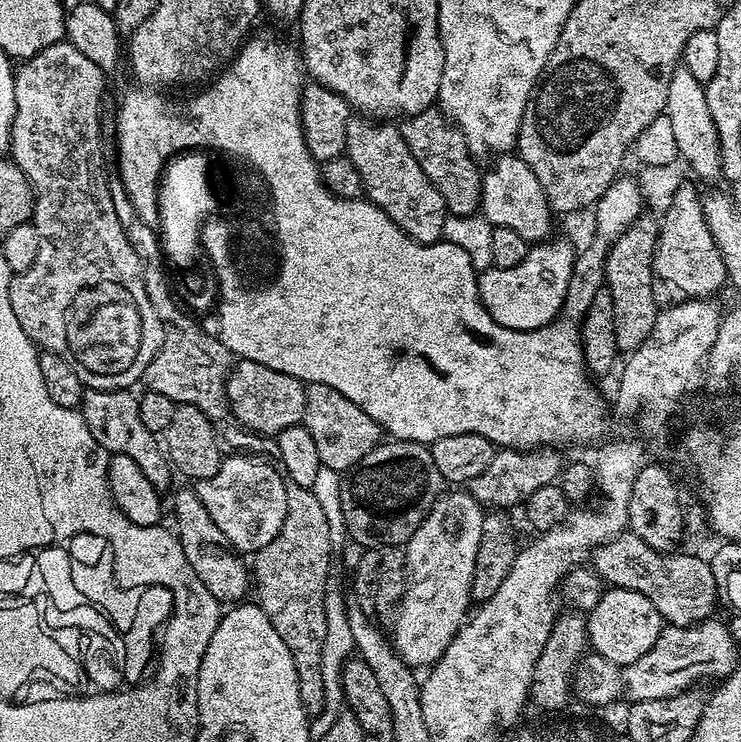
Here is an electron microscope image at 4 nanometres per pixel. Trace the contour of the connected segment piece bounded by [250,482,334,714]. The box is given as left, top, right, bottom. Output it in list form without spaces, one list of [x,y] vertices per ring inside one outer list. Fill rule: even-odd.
[[[288,482],[286,522],[282,522],[278,538],[266,542],[250,560],[255,599],[266,618],[270,618],[270,626],[282,634],[282,642],[290,649],[294,670],[298,670],[298,694],[302,694],[302,706],[309,714],[316,714],[326,703],[322,686],[322,641],[326,639],[324,594],[330,582],[328,559],[332,556],[332,547],[330,522],[326,522],[326,513],[312,489]]]

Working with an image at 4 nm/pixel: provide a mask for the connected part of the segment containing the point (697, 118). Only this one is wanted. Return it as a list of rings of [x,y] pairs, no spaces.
[[[683,66],[677,67],[676,73],[670,78],[670,90],[666,90],[666,106],[664,107],[664,115],[670,118],[670,127],[674,129],[674,142],[678,142],[678,150],[682,158],[689,163],[691,175],[698,176],[702,180],[720,180],[720,147],[718,146],[718,130],[714,130],[714,118],[710,118],[710,106],[706,106],[706,94],[704,93],[705,85],[700,84],[694,74],[690,74],[690,70],[686,70]]]

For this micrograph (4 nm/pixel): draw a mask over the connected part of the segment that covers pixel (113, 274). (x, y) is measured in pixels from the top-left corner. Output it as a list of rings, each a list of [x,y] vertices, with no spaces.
[[[61,42],[54,46],[46,46],[34,58],[23,61],[15,69],[14,78],[14,102],[16,113],[14,114],[14,126],[12,127],[12,147],[10,158],[26,174],[34,193],[32,205],[31,224],[38,230],[38,254],[34,257],[34,266],[25,272],[17,272],[10,282],[10,306],[18,317],[18,326],[32,339],[37,349],[58,354],[58,358],[66,361],[66,366],[71,366],[74,374],[78,374],[85,389],[101,388],[102,390],[114,390],[115,388],[131,389],[132,383],[143,377],[146,366],[158,354],[158,350],[164,341],[164,323],[158,318],[154,306],[150,306],[150,298],[146,294],[144,275],[142,274],[142,262],[134,250],[134,246],[126,238],[126,230],[118,218],[118,210],[114,206],[112,197],[113,185],[108,185],[108,176],[104,173],[104,144],[100,141],[100,103],[104,100],[104,77],[106,72],[99,68],[85,54],[77,50],[69,42]]]

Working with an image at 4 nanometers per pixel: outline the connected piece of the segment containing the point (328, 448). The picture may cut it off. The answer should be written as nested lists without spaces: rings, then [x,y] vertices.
[[[310,384],[307,389],[302,425],[314,438],[315,449],[318,450],[318,458],[323,467],[343,474],[362,462],[362,458],[366,458],[370,450],[382,443],[380,424],[374,422],[374,418],[370,418],[366,410],[354,406],[354,402],[346,398],[346,394],[338,394],[338,390],[325,384]]]

